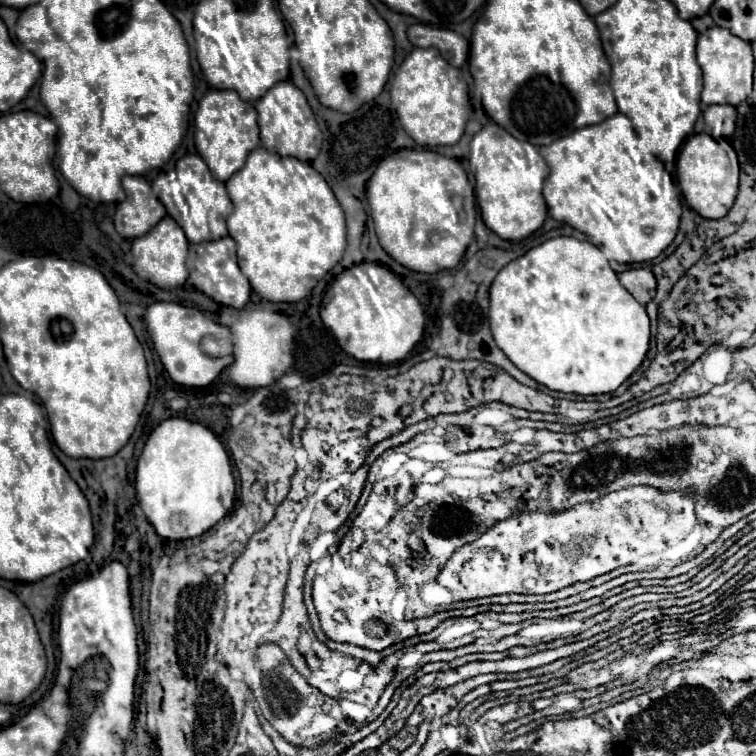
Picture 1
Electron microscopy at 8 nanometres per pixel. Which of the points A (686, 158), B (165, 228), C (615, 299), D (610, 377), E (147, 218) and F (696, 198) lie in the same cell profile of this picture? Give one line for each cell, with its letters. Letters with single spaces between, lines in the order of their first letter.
A F
B
C D
E

